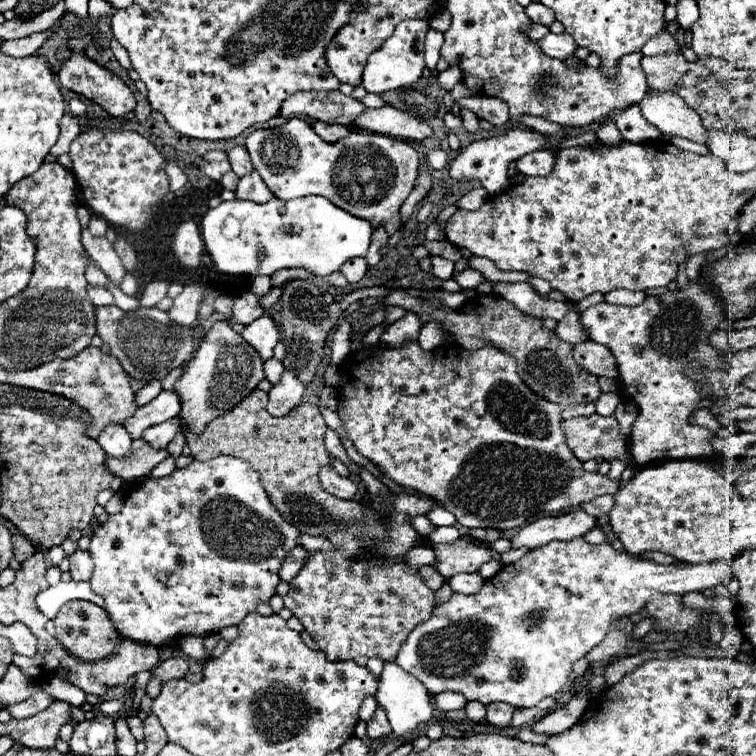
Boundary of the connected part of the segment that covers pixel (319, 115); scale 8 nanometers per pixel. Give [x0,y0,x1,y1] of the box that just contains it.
[280,91,362,125]

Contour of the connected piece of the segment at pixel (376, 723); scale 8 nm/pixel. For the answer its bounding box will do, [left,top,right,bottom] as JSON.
[368,707,392,741]

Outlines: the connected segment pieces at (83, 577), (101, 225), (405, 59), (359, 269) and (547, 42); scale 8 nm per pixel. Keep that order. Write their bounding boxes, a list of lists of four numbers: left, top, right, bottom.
[[70,549,94,581],[88,215,109,236],[362,19,430,95],[340,257,368,283],[540,33,578,59]]

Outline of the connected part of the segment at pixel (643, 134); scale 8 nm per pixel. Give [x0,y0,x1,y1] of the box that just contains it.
[614,105,650,143]

